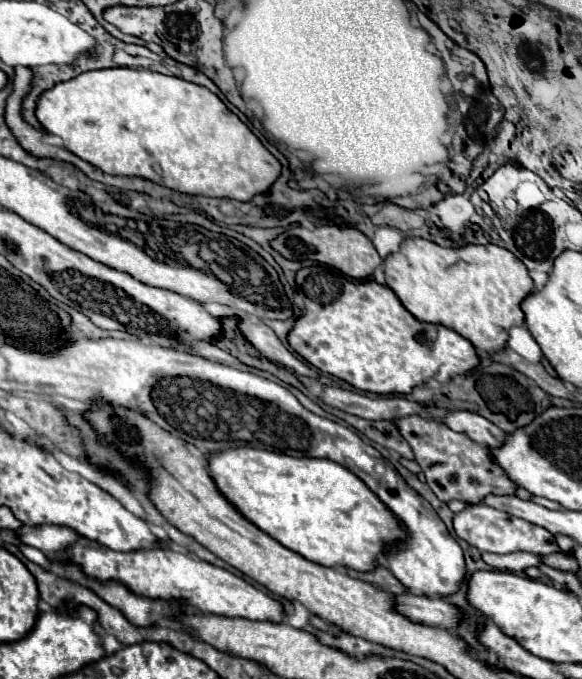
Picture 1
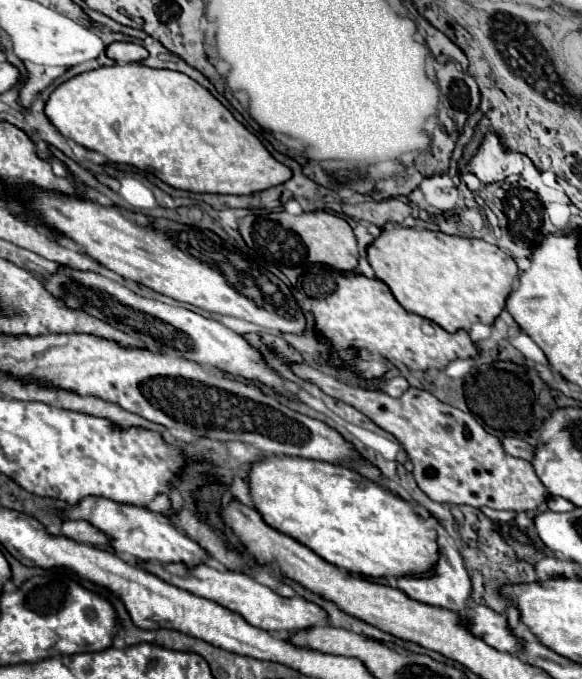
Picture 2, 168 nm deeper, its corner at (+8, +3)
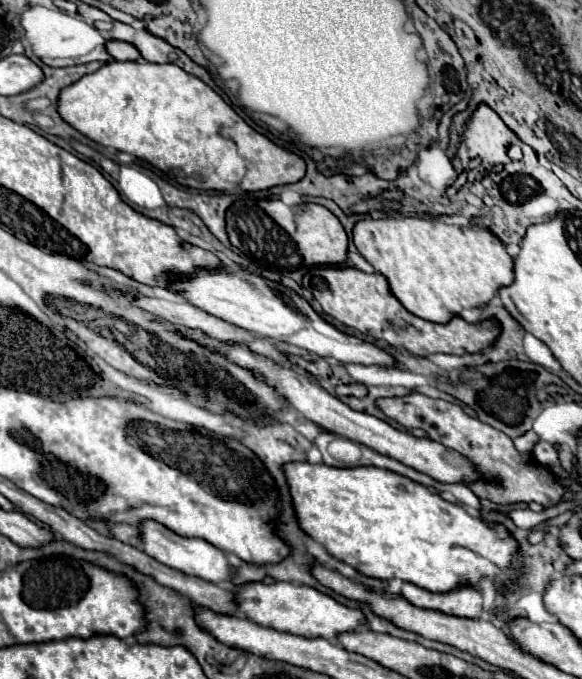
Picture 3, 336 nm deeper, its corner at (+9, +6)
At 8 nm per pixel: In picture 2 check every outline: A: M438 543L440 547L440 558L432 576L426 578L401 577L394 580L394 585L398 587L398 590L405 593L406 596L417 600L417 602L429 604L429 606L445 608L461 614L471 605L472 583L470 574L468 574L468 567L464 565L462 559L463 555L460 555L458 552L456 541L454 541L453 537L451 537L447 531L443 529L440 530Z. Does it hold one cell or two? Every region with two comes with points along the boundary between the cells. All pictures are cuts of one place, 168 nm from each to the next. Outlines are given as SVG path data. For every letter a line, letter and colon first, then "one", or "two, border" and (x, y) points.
A: one

